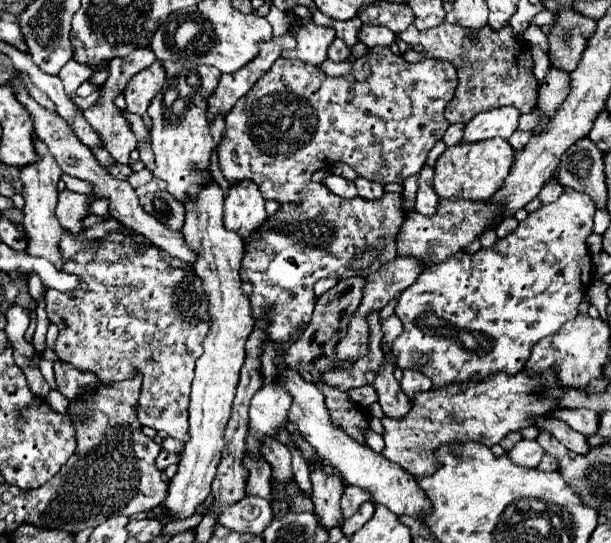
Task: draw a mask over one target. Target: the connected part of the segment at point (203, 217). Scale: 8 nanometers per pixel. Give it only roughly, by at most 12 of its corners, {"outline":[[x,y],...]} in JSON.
{"outline":[[204,185],[182,227],[212,325],[196,361],[190,443],[168,487],[172,519],[210,493],[244,343],[244,241]]}

